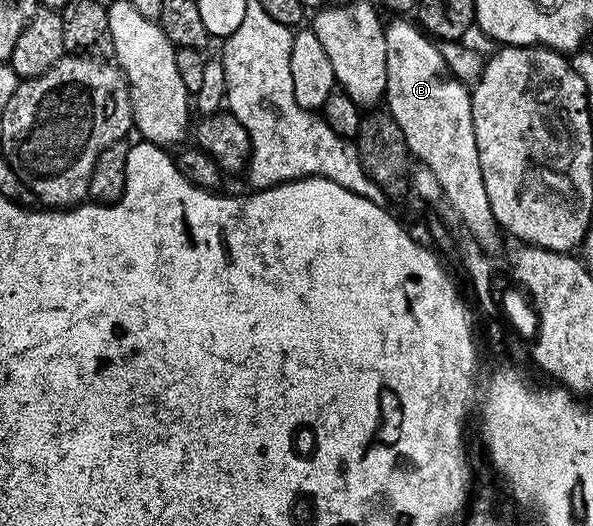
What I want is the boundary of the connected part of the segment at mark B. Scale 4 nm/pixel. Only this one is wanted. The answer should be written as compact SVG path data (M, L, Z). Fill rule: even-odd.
M406 18L394 21L394 25L386 28L388 86L385 107L396 126L404 130L411 157L421 167L436 174L445 203L450 203L451 210L483 244L483 249L494 248L500 229L492 214L492 202L488 202L484 170L480 170L480 146L476 146L471 89L452 78L441 47L417 23L409 24L410 20Z

